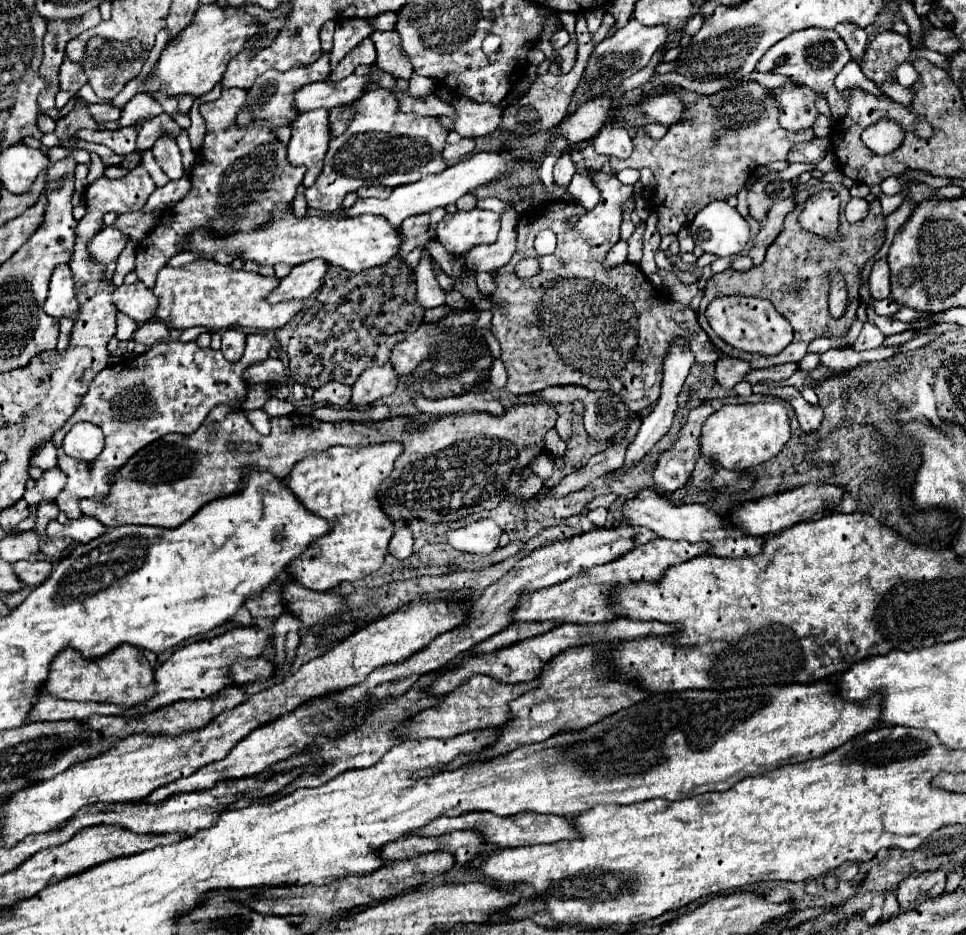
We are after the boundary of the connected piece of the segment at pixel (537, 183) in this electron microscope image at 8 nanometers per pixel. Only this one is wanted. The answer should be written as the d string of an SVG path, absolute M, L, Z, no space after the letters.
M483 151L483 153L475 153L455 165L449 165L445 171L437 173L437 175L425 175L421 181L417 183L409 183L409 185L399 185L391 191L391 195L387 199L357 199L357 203L353 207L349 207L345 211L345 215L381 215L389 221L389 225L399 227L403 223L403 219L413 217L413 215L421 215L427 213L435 207L447 207L451 203L455 203L459 197L463 197L465 193L475 191L481 185L489 185L493 181L499 179L511 179L511 181L519 181L521 187L527 187L527 191L531 193L531 199L535 203L541 203L547 199L547 191L543 181L539 179L537 173L537 163L533 157L531 159L519 159L513 157L511 151Z

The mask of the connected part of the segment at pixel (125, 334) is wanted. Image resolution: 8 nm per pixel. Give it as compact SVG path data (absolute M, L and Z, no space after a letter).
M117 313L117 339L119 341L127 341L127 339L131 339L131 335L133 335L133 331L137 329L137 321L133 321L129 315L125 315L125 313Z

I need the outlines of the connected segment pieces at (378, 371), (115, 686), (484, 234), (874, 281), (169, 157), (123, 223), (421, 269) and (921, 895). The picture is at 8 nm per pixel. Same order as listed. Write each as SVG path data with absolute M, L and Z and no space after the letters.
M391 363L383 367L371 367L361 377L351 385L353 397L351 403L353 407L367 407L369 403L391 395L399 383L399 375L393 371Z
M119 645L113 653L105 657L81 657L75 649L63 649L51 661L49 677L45 681L45 691L57 699L71 701L99 701L99 703L115 703L133 707L143 703L147 697L155 693L153 687L153 667L143 657L141 649L133 645Z
M485 209L447 213L437 225L437 241L453 255L465 255L471 247L493 243L499 233L499 213Z
M881 257L875 261L871 277L869 277L869 291L873 299L885 299L889 297L889 265L887 265L887 257Z
M163 133L157 139L157 143L153 145L153 155L169 179L177 181L183 177L185 169L183 169L183 161L181 161L181 151L177 147L177 141L171 135Z
M135 211L135 213L119 215L111 227L125 235L131 235L133 241L141 241L149 233L149 229L157 225L157 221L159 221L159 211L151 211L151 213Z
M419 247L421 261L415 269L417 277L417 303L423 305L423 309L433 309L445 303L445 291L437 285L431 269L431 255L427 247Z
M935 869L921 875L909 875L905 881L897 885L897 901L901 909L915 909L917 903L935 897L945 891L947 873L943 869Z

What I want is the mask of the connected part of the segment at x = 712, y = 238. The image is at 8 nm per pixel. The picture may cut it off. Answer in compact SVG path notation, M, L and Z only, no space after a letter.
M713 201L705 205L689 227L693 241L707 253L727 257L739 253L749 239L749 225L729 207L725 201Z

